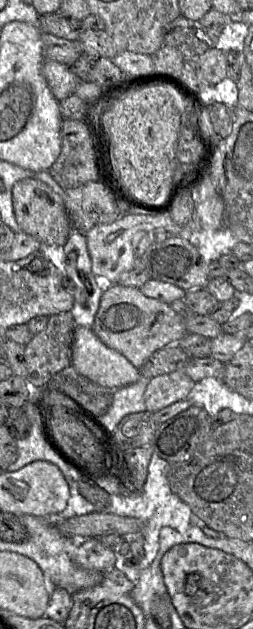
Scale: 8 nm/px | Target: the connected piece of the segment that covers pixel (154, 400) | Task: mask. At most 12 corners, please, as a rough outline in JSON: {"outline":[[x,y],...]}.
{"outline":[[183,370],[151,378],[143,396],[154,413],[185,400],[195,382]]}

